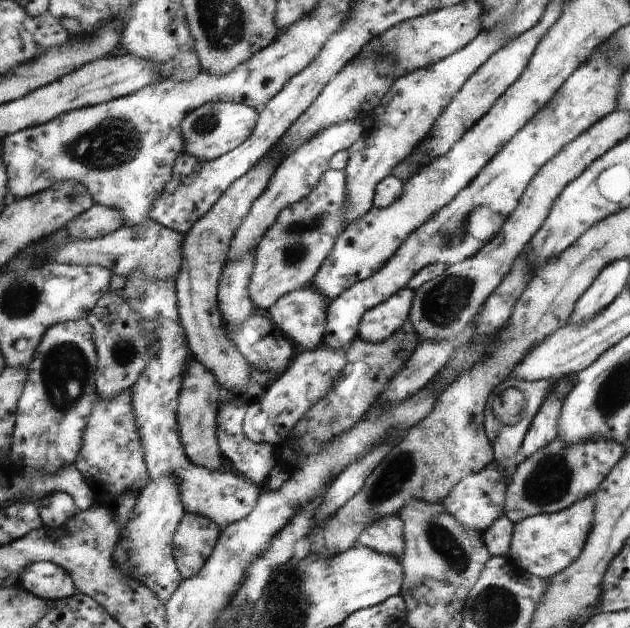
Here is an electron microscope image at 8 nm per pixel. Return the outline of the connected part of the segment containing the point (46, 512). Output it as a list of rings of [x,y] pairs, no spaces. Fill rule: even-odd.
[[[64,492],[39,496],[35,500],[42,522],[49,528],[59,528],[79,512],[74,500]]]

